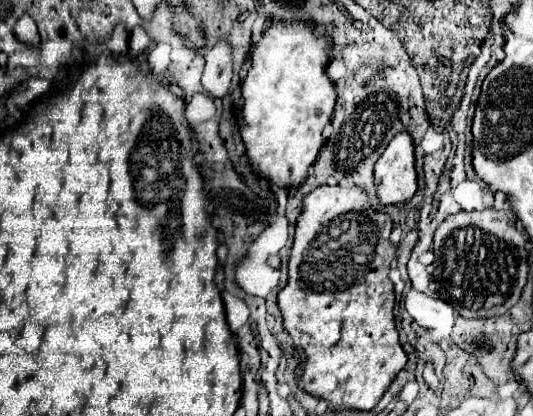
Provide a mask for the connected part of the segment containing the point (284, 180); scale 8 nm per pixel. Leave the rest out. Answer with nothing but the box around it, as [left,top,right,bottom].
[239,22,335,188]

